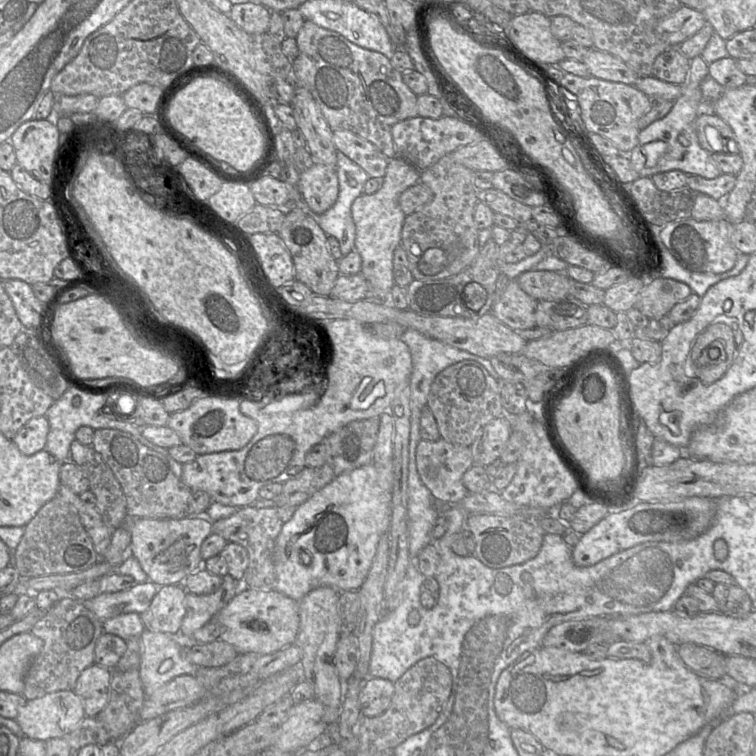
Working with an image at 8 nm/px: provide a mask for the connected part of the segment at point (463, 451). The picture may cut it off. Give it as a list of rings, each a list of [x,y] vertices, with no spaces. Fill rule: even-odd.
[[[443,438],[437,441],[420,440],[416,448],[416,466],[419,477],[426,488],[432,493],[437,503],[456,505],[468,494],[462,477],[474,464],[471,449],[452,443]]]

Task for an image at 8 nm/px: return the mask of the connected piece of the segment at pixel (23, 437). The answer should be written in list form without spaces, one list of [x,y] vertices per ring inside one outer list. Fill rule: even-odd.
[[[45,415],[31,418],[15,434],[12,441],[24,455],[32,455],[44,449],[49,423]]]

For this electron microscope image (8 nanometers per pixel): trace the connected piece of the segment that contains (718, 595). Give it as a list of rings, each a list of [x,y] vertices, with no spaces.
[[[715,584],[712,592],[718,604],[718,612],[742,618],[749,615],[754,609],[748,593],[738,585]]]

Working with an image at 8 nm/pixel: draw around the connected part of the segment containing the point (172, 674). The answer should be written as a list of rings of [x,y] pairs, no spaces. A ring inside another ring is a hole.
[[[145,629],[140,640],[139,676],[146,696],[176,677],[196,673],[198,667],[183,655],[183,640],[180,637]],[[168,659],[173,661],[173,667],[165,673],[159,673],[160,665]]]

